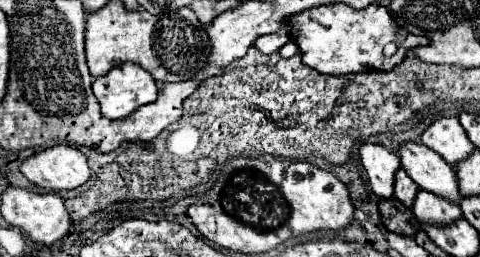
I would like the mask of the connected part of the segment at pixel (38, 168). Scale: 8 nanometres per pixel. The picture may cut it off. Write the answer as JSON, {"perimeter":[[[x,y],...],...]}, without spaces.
{"perimeter":[[[58,143],[40,153],[34,153],[22,161],[20,171],[34,185],[50,191],[76,189],[76,185],[86,183],[90,177],[86,155],[68,143]]]}

